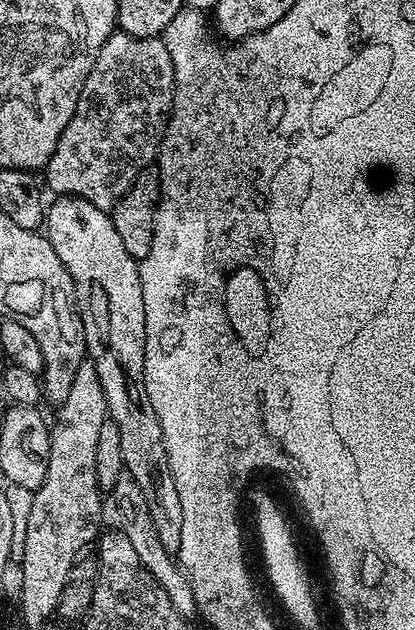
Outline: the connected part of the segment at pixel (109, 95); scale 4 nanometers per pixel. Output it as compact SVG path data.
M114 32L103 48L99 48L95 64L79 92L75 116L71 116L67 128L63 128L63 136L59 136L59 144L43 171L44 185L48 189L50 186L54 195L70 194L95 204L95 208L112 211L113 205L128 192L139 172L154 165L165 125L173 112L174 84L175 68L171 64L171 52L167 52L164 37L136 38Z

